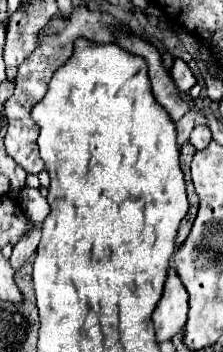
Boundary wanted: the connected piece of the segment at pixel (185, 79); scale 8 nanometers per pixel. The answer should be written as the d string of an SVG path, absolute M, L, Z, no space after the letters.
M174 59L174 65L172 65L172 69L170 69L170 77L174 79L176 87L178 87L180 91L184 91L184 93L186 93L192 85L196 85L196 79L194 79L190 67L188 67L182 59Z

